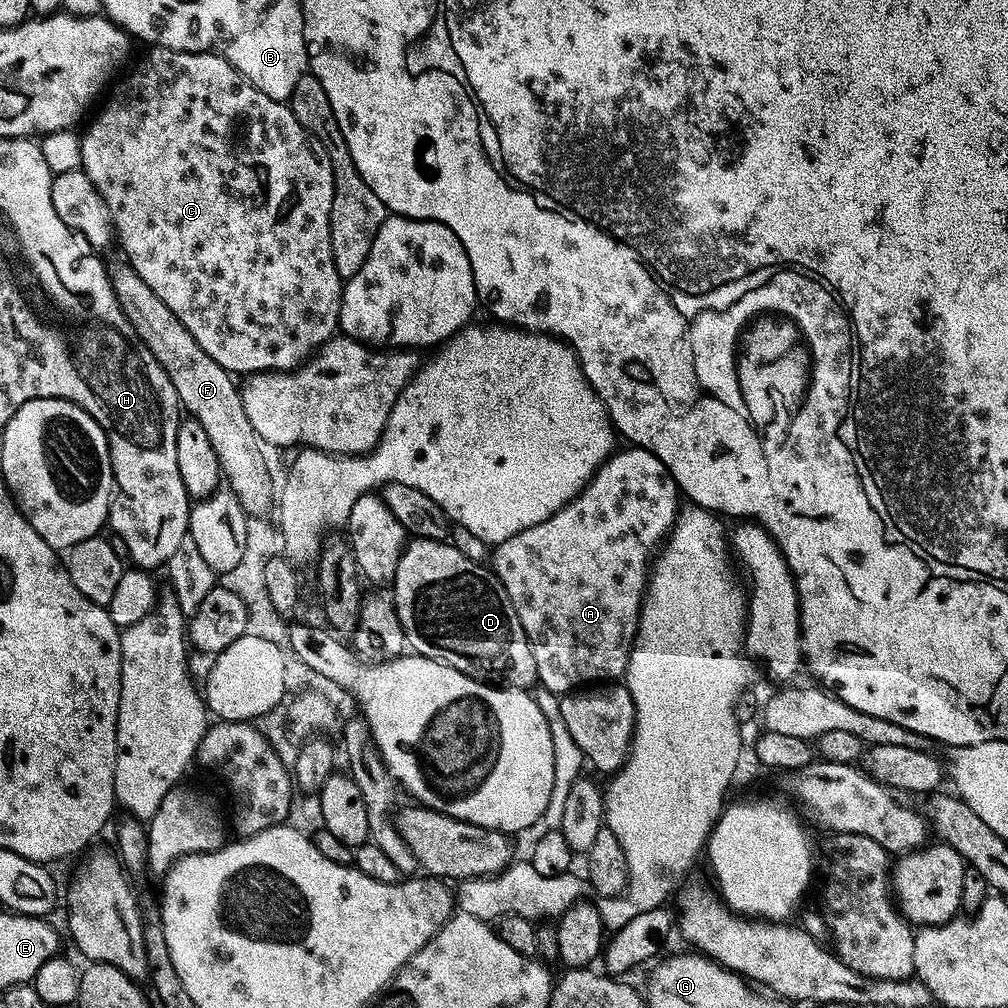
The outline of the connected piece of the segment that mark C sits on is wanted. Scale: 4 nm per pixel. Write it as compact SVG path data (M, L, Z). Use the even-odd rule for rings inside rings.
M153 47L152 52L120 85L116 88L116 93L112 96L112 101L108 105L99 109L98 115L102 118L120 118L120 128L126 128L122 132L126 132L122 138L130 140L126 150L142 150L138 152L138 156L128 154L126 152L126 164L83 164L82 170L90 178L92 185L98 190L98 194L104 200L104 204L108 207L108 212L112 215L112 226L115 235L118 237L118 244L124 247L123 254L126 260L132 265L134 270L141 276L142 281L150 286L154 293L158 294L158 298L162 300L178 316L178 321L182 322L186 330L194 336L195 342L201 346L218 365L225 368L231 374L235 374L240 378L249 376L259 376L266 372L294 372L297 368L303 368L324 345L329 344L332 340L337 339L338 329L340 326L340 307L342 306L342 298L344 297L345 281L340 279L338 274L338 266L334 262L334 246L332 245L332 211L334 210L334 198L336 197L336 171L332 165L332 154L327 147L317 147L317 152L312 149L314 145L313 137L302 126L302 122L298 122L298 118L293 114L291 107L287 103L270 98L266 94L262 94L262 90L255 88L246 77L234 67L228 60L227 55L213 54L212 52L175 52L169 48Z

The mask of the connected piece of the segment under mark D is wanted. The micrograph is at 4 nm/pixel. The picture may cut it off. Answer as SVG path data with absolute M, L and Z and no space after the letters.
M416 538L405 547L398 562L394 581L394 599L398 618L405 628L411 651L417 656L425 656L439 664L450 666L468 676L484 678L487 672L501 672L509 685L521 690L537 687L538 662L534 662L534 650L522 630L518 610L510 602L500 579L487 567L475 564L466 554L462 554L451 542Z

